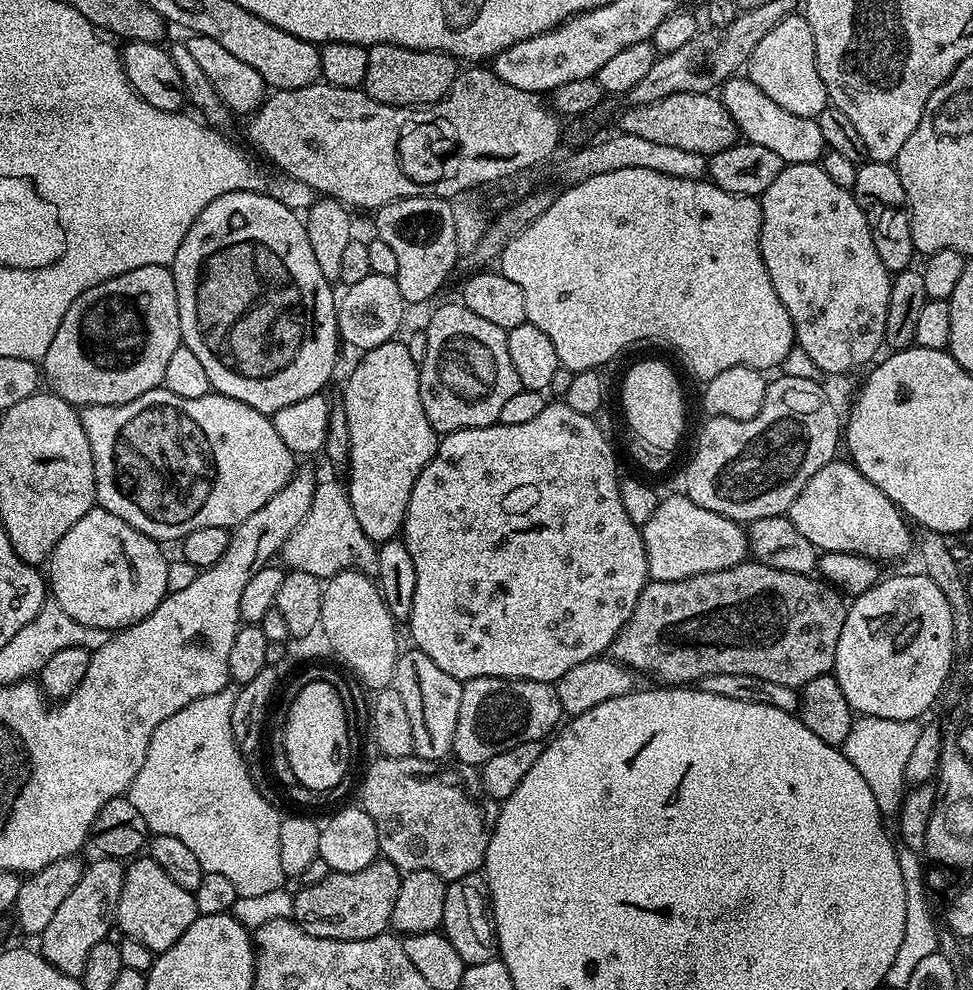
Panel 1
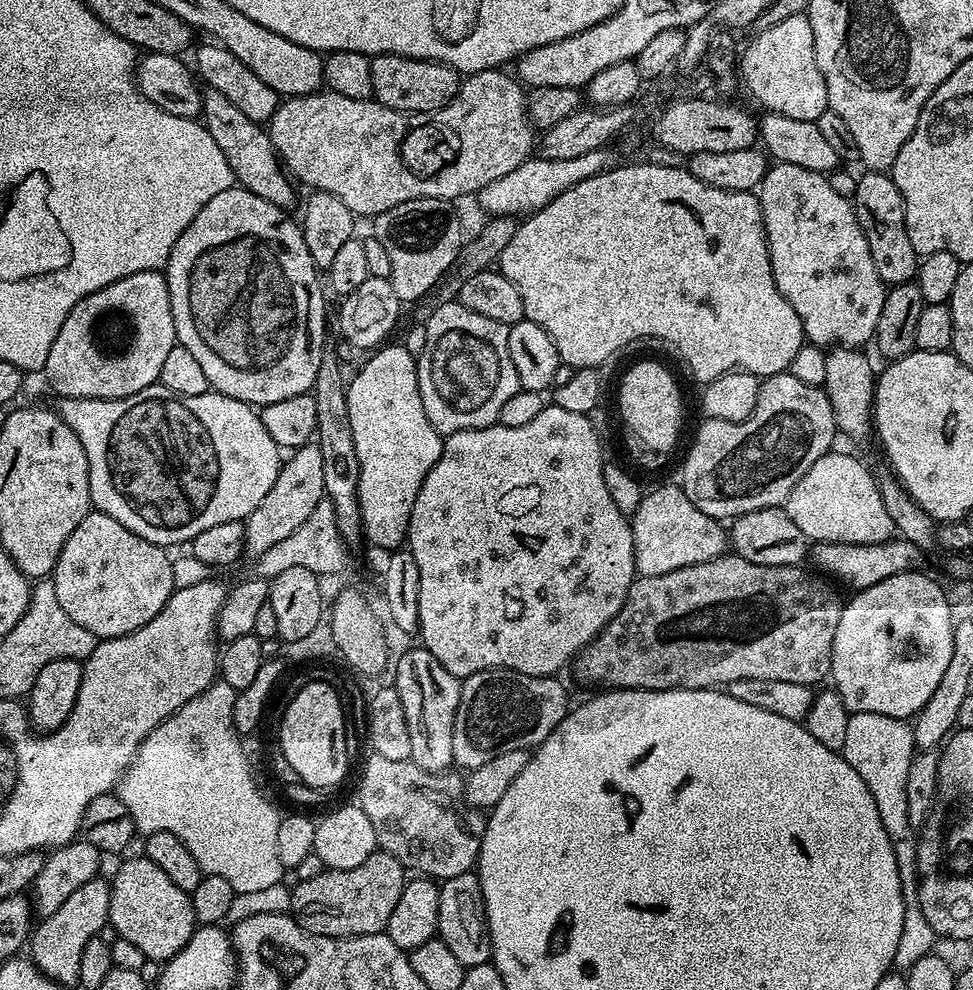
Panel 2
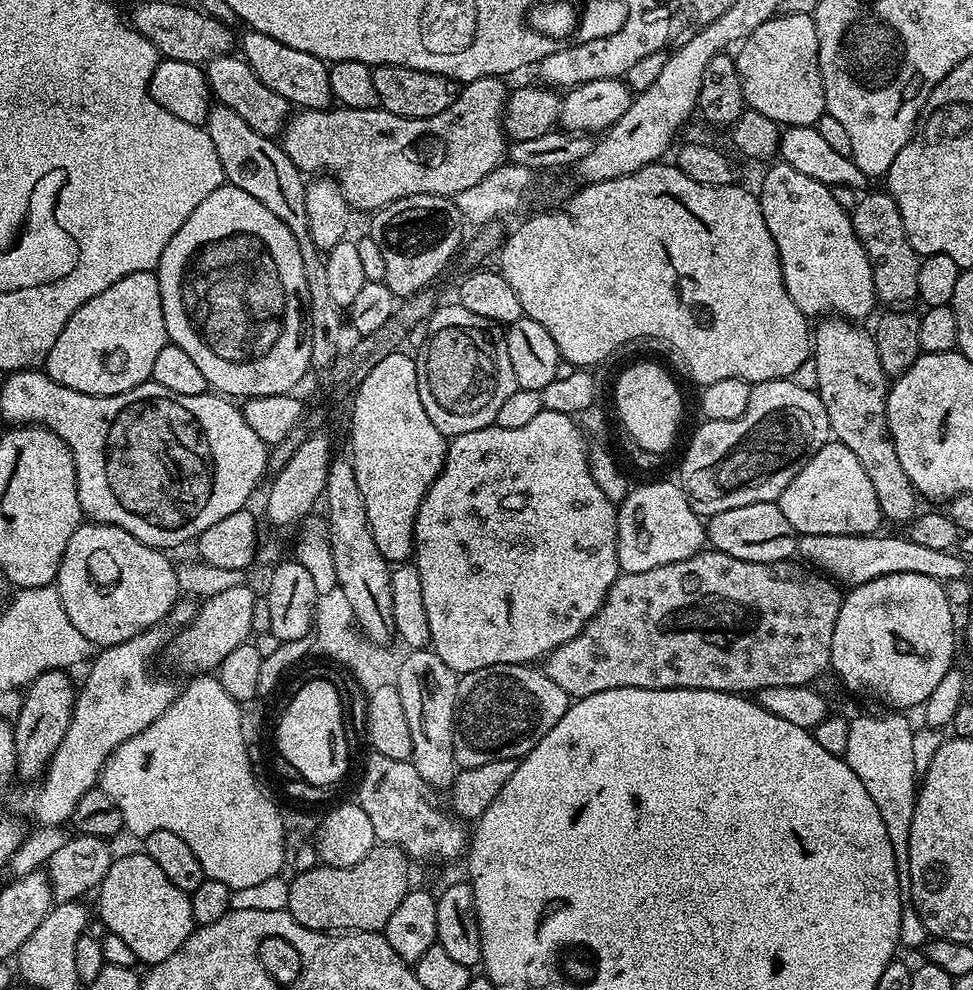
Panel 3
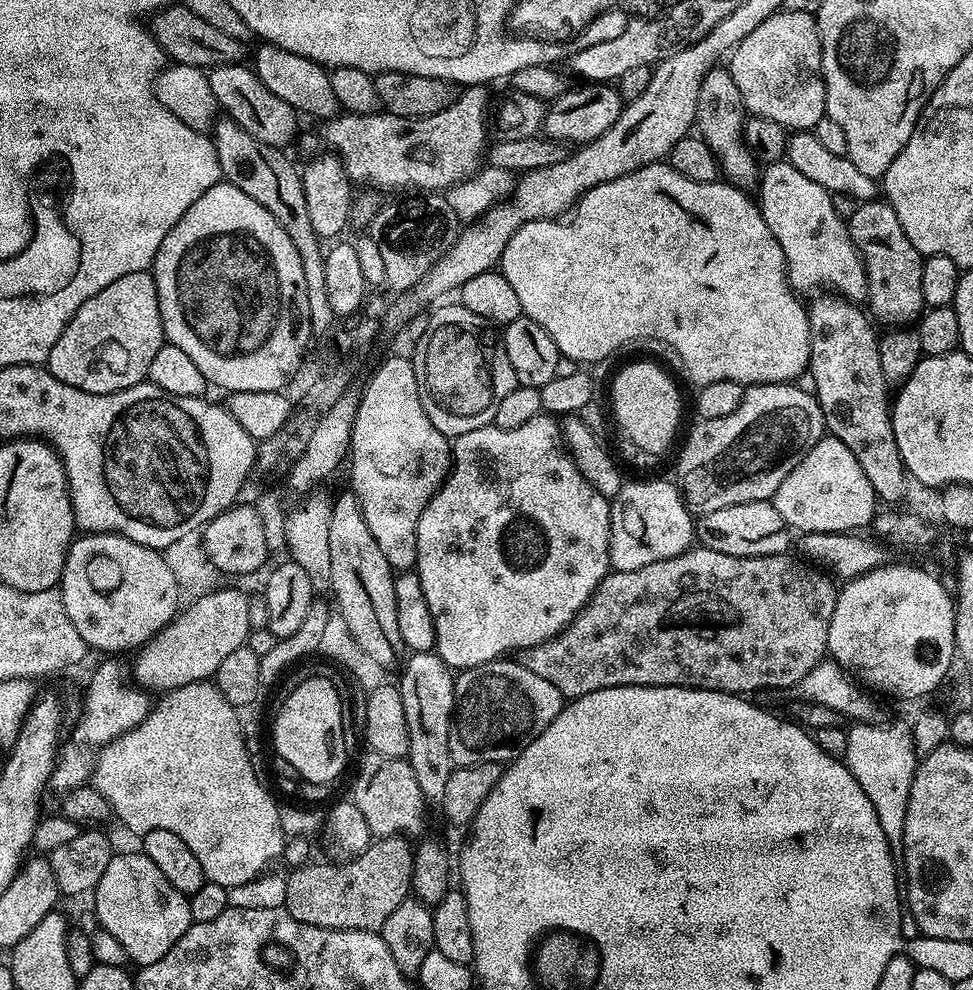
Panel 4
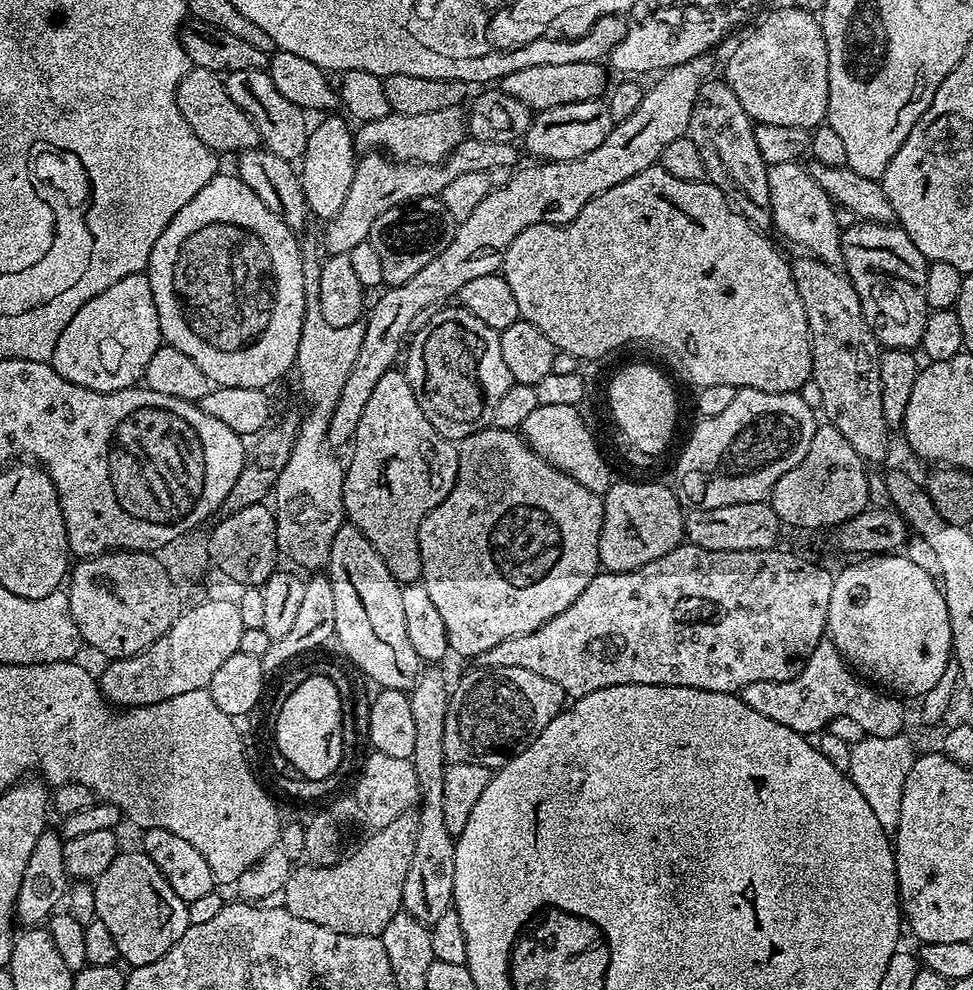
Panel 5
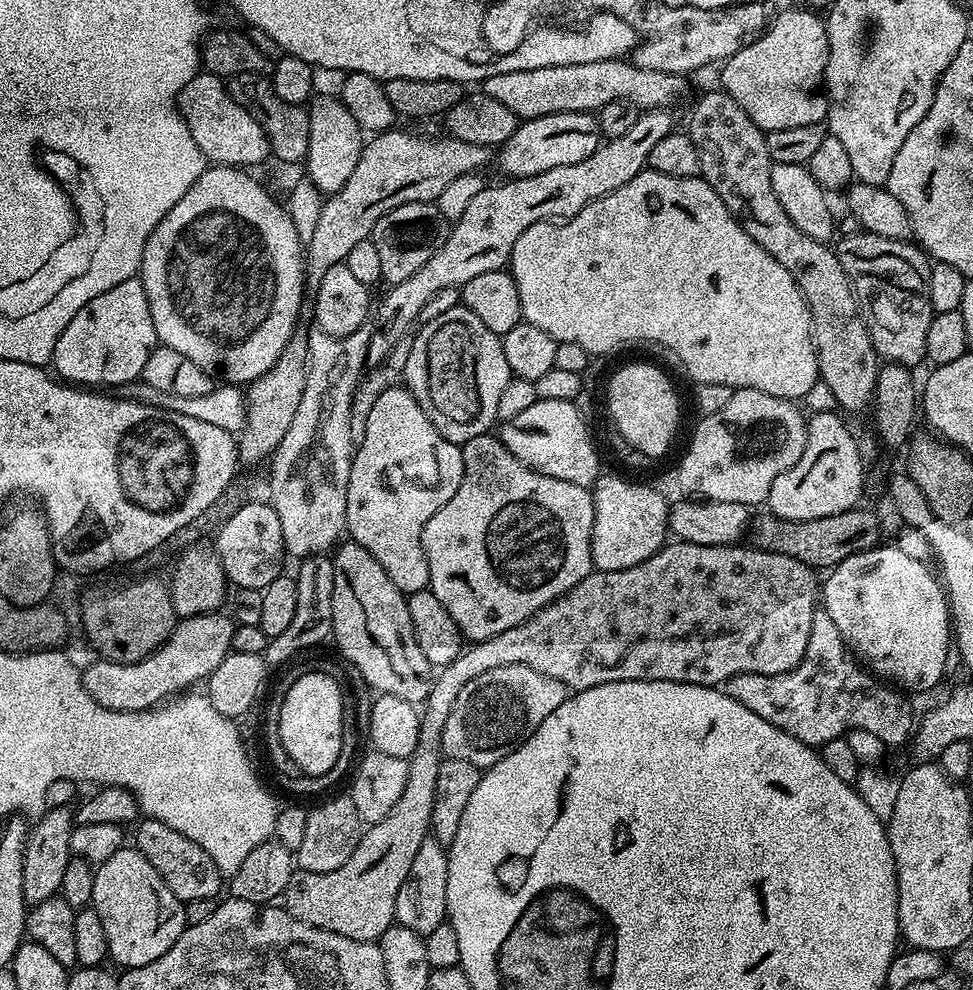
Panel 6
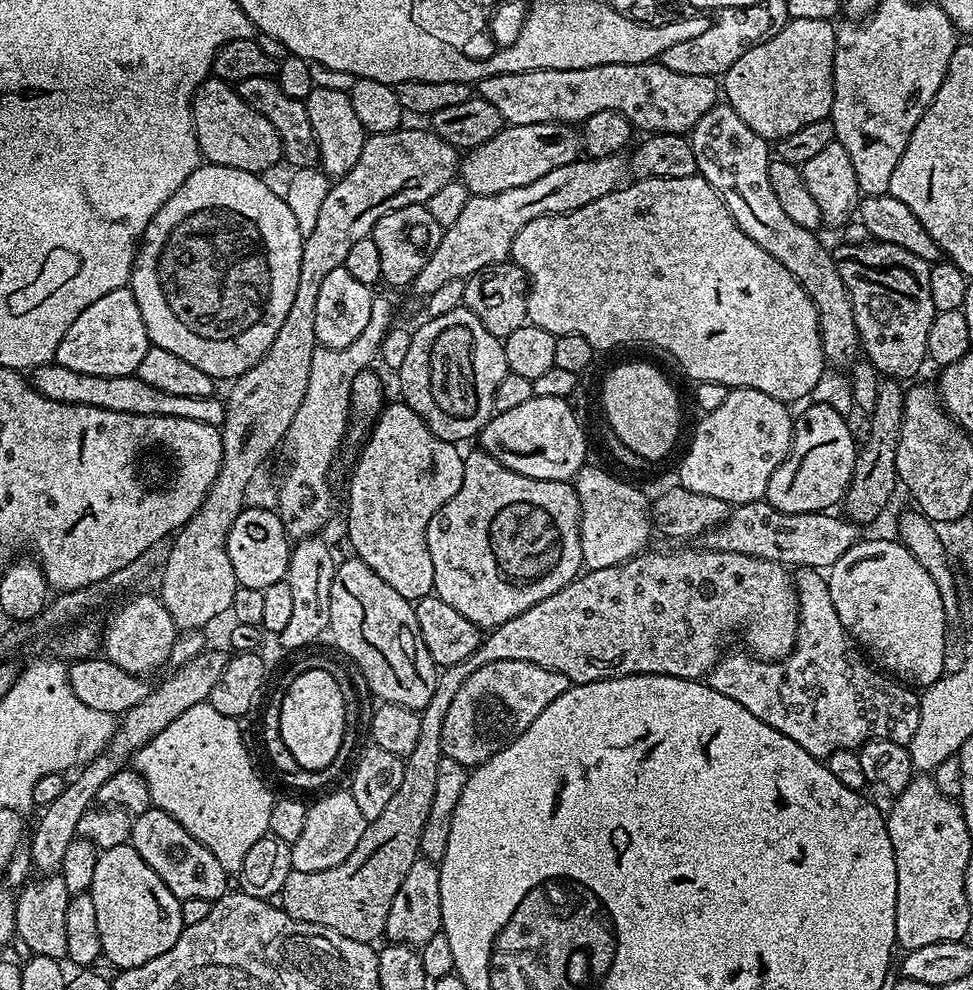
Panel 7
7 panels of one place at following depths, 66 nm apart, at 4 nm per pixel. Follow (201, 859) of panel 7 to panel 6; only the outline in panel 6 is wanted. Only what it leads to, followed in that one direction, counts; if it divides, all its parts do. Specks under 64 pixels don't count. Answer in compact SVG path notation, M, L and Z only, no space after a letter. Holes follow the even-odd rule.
M147 818L139 821L136 830L135 847L139 848L141 854L148 859L150 866L154 866L158 874L162 874L162 882L170 886L170 890L180 901L216 898L221 895L219 892L222 873L218 870L218 866L214 866L214 858L210 858L210 854L206 854L206 850L202 850L198 842L190 842L186 834L178 834L178 830L170 830L166 822Z

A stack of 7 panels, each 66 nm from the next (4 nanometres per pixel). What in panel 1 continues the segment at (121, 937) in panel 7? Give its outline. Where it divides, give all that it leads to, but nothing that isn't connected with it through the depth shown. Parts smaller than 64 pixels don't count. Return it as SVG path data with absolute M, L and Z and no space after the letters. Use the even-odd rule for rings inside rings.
M151 858L140 859L133 859L124 869L122 898L118 898L115 923L118 928L121 928L121 933L124 936L138 938L138 942L142 942L142 946L149 948L153 954L159 954L170 950L170 946L174 946L174 942L178 942L178 938L182 938L182 934L186 934L186 930L190 930L190 926L196 921L198 913L192 893L182 890L182 886L175 884L162 871L162 866L158 866L158 862L154 862Z

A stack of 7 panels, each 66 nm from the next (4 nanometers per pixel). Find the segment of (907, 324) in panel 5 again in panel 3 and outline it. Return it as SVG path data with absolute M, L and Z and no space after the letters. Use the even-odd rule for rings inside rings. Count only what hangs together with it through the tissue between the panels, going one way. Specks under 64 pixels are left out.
M887 191L872 192L869 196L861 195L856 207L851 209L852 225L866 250L874 274L876 299L884 306L908 306L918 297L918 270L921 257L910 246L906 230L902 226L902 214Z

